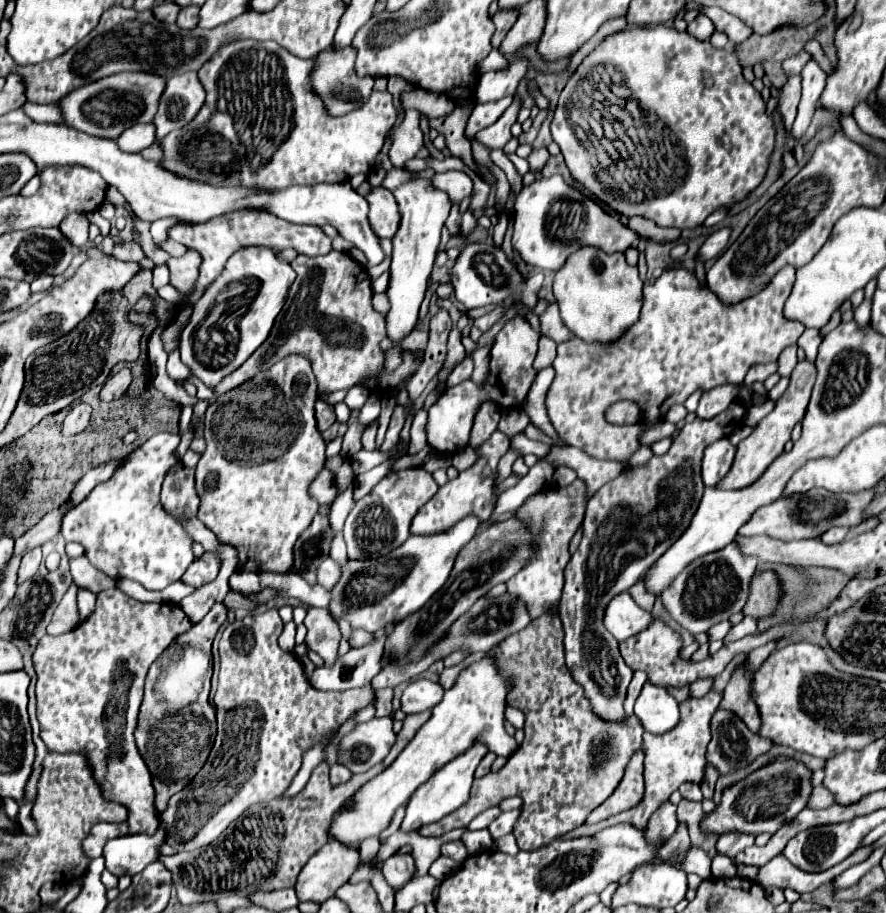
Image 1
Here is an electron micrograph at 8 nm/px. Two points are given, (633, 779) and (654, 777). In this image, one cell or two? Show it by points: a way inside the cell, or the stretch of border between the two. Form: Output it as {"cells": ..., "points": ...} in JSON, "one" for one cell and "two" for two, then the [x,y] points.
{"cells":"two","points":[[585,824],[591,826],[595,823],[600,823],[623,811],[633,809],[633,807],[641,803],[644,797],[644,752]]}

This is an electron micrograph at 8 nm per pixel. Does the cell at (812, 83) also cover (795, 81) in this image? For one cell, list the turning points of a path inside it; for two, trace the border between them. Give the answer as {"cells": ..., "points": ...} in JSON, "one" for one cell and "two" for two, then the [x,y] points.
{"cells":"two","points":[[789,132],[791,130],[791,127],[793,126],[795,117],[797,116],[798,106],[802,97],[801,74]]}

